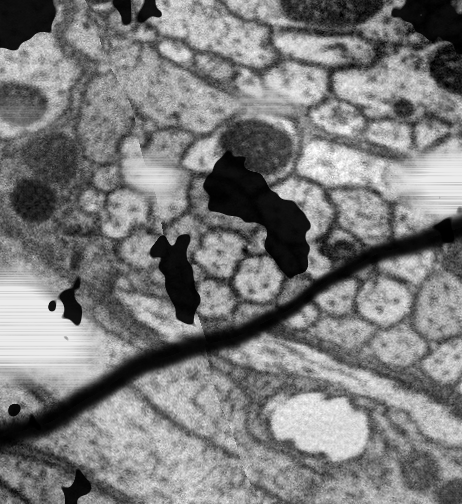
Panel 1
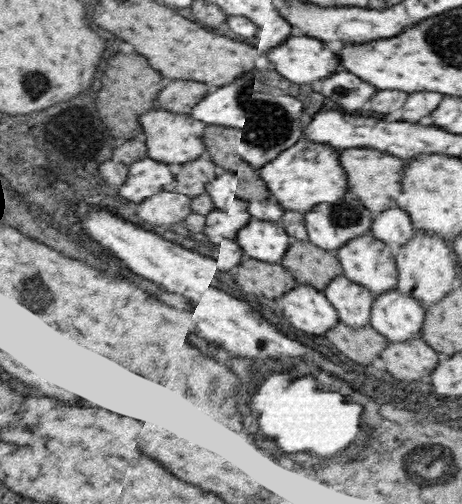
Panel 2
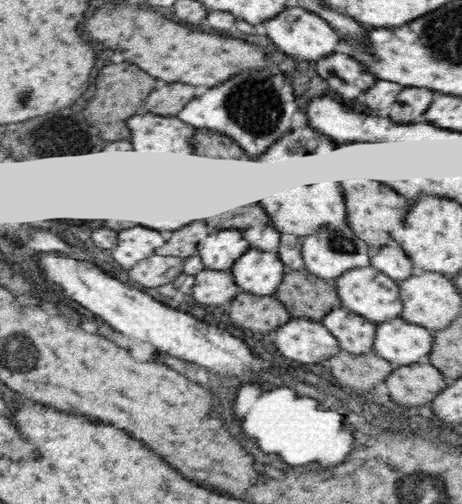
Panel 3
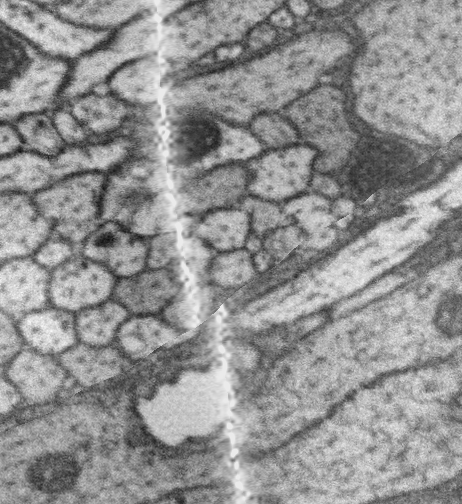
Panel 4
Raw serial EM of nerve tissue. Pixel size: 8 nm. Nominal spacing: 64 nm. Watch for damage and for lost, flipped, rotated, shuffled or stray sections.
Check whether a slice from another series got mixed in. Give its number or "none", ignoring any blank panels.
none

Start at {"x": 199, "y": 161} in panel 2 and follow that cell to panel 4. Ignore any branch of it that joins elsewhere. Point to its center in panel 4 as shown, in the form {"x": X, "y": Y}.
{"x": 266, "y": 216}

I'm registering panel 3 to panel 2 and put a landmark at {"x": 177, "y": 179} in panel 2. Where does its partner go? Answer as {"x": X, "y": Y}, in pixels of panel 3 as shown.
{"x": 163, "y": 243}

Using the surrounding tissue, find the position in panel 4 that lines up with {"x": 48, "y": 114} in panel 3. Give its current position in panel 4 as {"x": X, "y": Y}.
{"x": 399, "y": 136}

